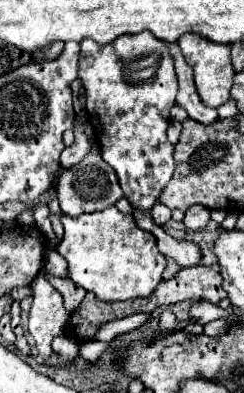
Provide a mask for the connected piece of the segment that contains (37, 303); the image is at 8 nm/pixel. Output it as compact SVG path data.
M38 275L32 283L34 303L30 307L30 323L28 331L36 341L36 349L42 359L52 355L54 337L62 335L70 323L70 313L62 305L62 295L46 281L46 277Z

